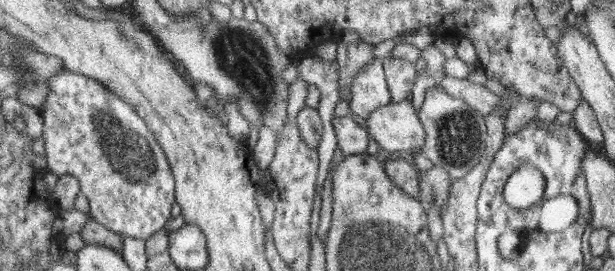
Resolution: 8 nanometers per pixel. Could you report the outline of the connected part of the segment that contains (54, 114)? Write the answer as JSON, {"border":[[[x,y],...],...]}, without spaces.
{"border":[[[62,69],[57,75],[43,78],[43,83],[49,82],[49,94],[47,94],[47,100],[45,100],[45,106],[42,106],[43,123],[43,139],[45,140],[45,159],[47,160],[47,169],[49,172],[56,174],[59,178],[61,176],[75,176],[80,182],[81,191],[91,200],[90,203],[90,215],[92,219],[97,223],[106,226],[107,229],[114,230],[115,233],[122,236],[136,237],[139,239],[148,240],[153,237],[155,232],[158,232],[167,220],[170,219],[171,206],[177,202],[174,197],[175,187],[174,178],[169,168],[169,161],[163,152],[161,146],[159,146],[158,139],[151,133],[149,127],[146,125],[145,119],[139,117],[137,110],[122,98],[118,94],[113,93],[106,84],[97,81],[95,78],[84,76],[83,74],[73,73],[67,69]]]}

